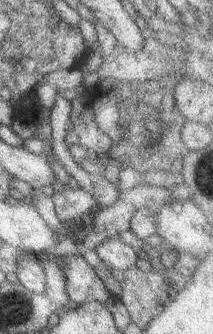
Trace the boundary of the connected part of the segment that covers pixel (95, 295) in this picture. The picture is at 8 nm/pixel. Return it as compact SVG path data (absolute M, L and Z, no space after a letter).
M37 251L35 255L42 264L53 261L61 267L59 271L65 277L65 295L69 301L78 304L97 301L104 304L111 296L110 291L97 277L95 269L92 269L81 256L46 257L42 253L43 251Z

